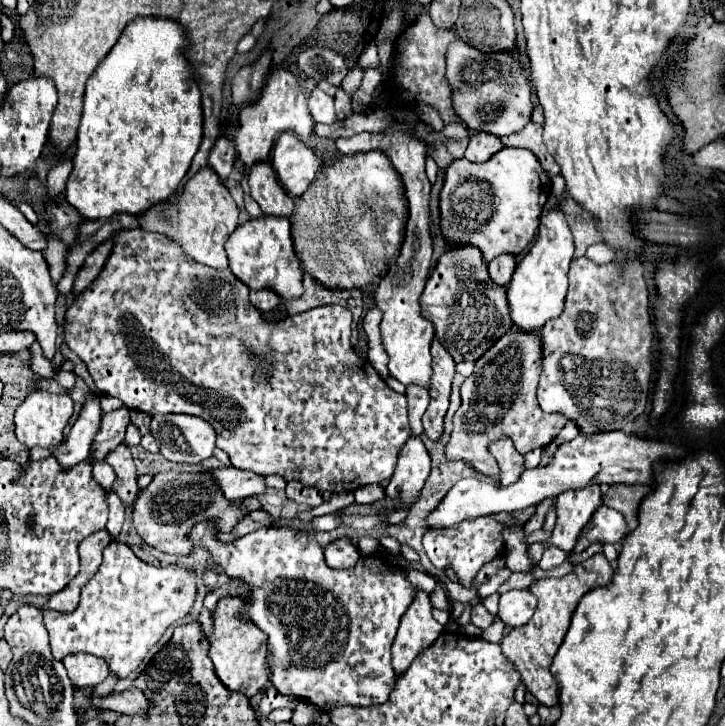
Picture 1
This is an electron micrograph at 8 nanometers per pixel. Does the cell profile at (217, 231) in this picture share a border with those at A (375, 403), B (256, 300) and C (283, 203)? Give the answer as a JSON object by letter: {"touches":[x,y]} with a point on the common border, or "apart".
{"A":{"touches":[182,248]},"B":"apart","C":"apart"}

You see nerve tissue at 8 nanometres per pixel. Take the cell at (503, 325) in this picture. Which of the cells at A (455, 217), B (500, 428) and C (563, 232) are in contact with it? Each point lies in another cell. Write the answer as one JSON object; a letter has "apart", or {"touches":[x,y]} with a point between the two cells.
{"A":{"touches":[473,247]},"B":{"touches":[492,345]},"C":{"touches":[508,308]}}

